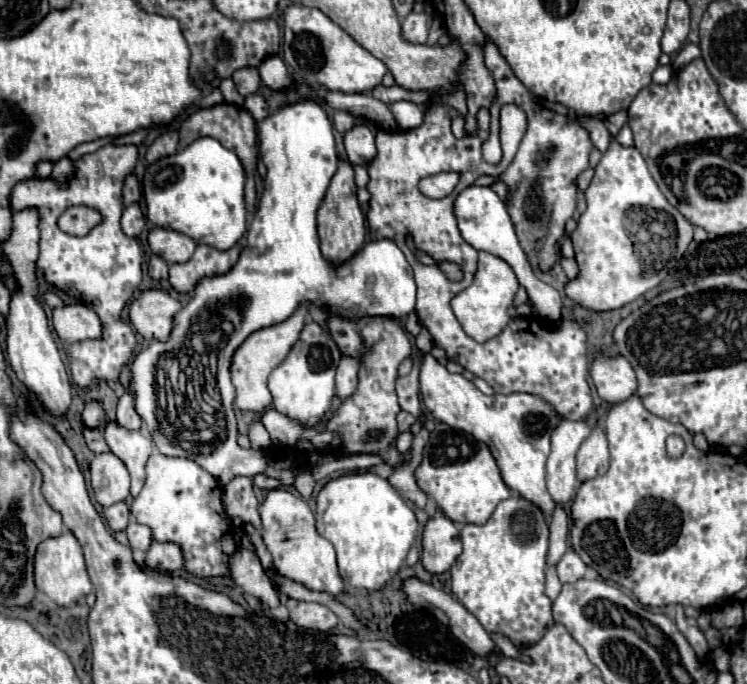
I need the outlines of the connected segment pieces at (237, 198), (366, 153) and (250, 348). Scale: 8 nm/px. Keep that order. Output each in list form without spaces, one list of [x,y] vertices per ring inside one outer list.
[[[198,138],[194,140],[190,146],[186,146],[184,150],[160,158],[158,162],[150,164],[146,168],[144,174],[144,198],[146,198],[146,216],[152,224],[160,226],[160,228],[170,228],[176,230],[180,234],[186,234],[190,238],[194,238],[200,244],[210,244],[218,250],[226,250],[232,248],[242,234],[246,232],[246,208],[244,208],[244,184],[246,184],[246,176],[244,176],[244,168],[238,160],[238,156],[224,148],[218,140],[214,138]]]
[[[354,124],[344,134],[344,146],[346,146],[348,160],[352,164],[366,166],[376,156],[374,132],[372,132],[372,128],[368,124]]]
[[[300,304],[300,308],[288,320],[250,334],[244,340],[244,344],[238,348],[238,352],[234,354],[234,364],[232,364],[232,382],[236,386],[234,404],[240,410],[264,412],[272,404],[272,396],[268,392],[268,376],[272,374],[274,368],[278,368],[286,360],[286,356],[290,354],[290,350],[298,342],[300,332],[306,324],[306,314],[308,314],[308,306]]]

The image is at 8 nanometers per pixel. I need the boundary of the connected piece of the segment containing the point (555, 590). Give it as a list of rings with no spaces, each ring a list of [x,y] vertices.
[[[554,566],[546,568],[546,596],[548,596],[552,602],[554,602],[556,596],[560,594],[560,588],[562,588],[562,584],[560,584],[560,580],[558,580],[558,576],[556,576],[556,568],[554,568]]]

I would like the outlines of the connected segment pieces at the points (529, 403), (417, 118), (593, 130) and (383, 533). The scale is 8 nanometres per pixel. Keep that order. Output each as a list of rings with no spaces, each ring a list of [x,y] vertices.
[[[430,352],[422,356],[420,364],[420,394],[426,412],[450,428],[470,432],[476,440],[490,446],[492,456],[498,462],[506,486],[526,500],[534,500],[544,514],[552,514],[554,500],[546,490],[544,464],[550,454],[550,432],[558,424],[558,414],[538,396],[510,394],[510,396],[484,396],[462,374],[452,374]]]
[[[398,100],[390,106],[390,110],[394,112],[396,120],[398,120],[398,126],[402,130],[412,130],[412,128],[418,128],[424,120],[424,110],[408,100]]]
[[[586,116],[582,120],[586,120],[586,128],[590,128],[590,140],[592,140],[592,144],[600,152],[606,152],[608,146],[610,146],[610,142],[612,142],[612,134],[608,132],[604,120],[602,118],[586,118]]]
[[[374,472],[344,474],[340,478],[334,478],[328,484],[324,484],[316,496],[316,530],[320,536],[324,536],[334,544],[338,554],[340,578],[352,588],[378,590],[392,578],[392,574],[398,574],[414,542],[416,528],[418,528],[418,522],[414,512],[400,498],[400,494],[390,486],[390,482],[386,478],[380,478]]]

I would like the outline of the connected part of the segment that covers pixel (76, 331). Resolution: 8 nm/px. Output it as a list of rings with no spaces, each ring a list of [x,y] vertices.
[[[66,304],[52,308],[52,326],[64,342],[80,342],[102,334],[98,316],[86,304]]]

